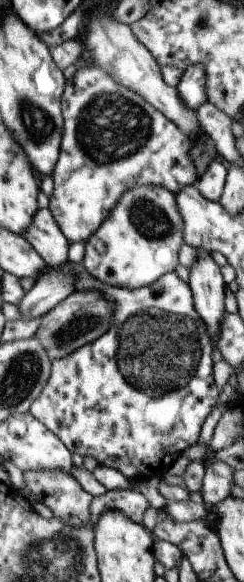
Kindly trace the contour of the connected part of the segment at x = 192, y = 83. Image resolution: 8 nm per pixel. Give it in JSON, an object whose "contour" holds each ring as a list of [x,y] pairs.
{"contour":[[[195,64],[183,70],[180,80],[174,88],[176,89],[176,96],[187,109],[197,109],[206,100],[203,65]]]}

